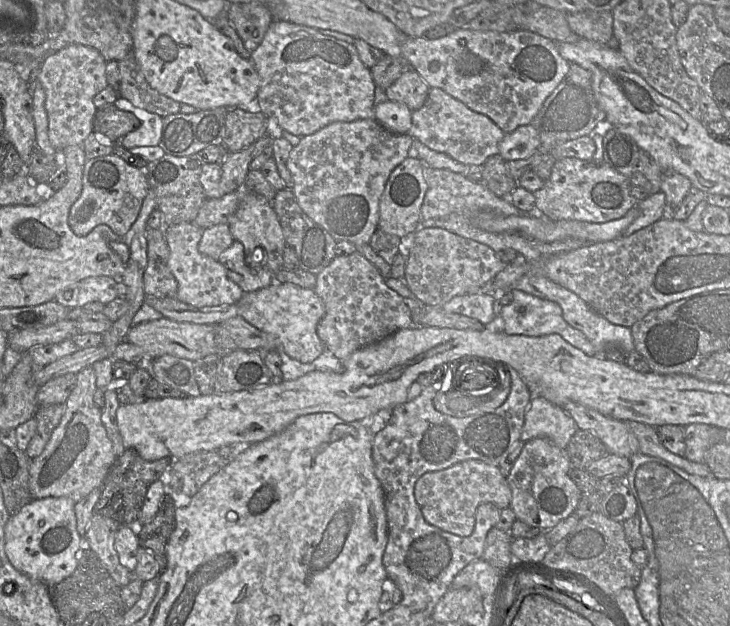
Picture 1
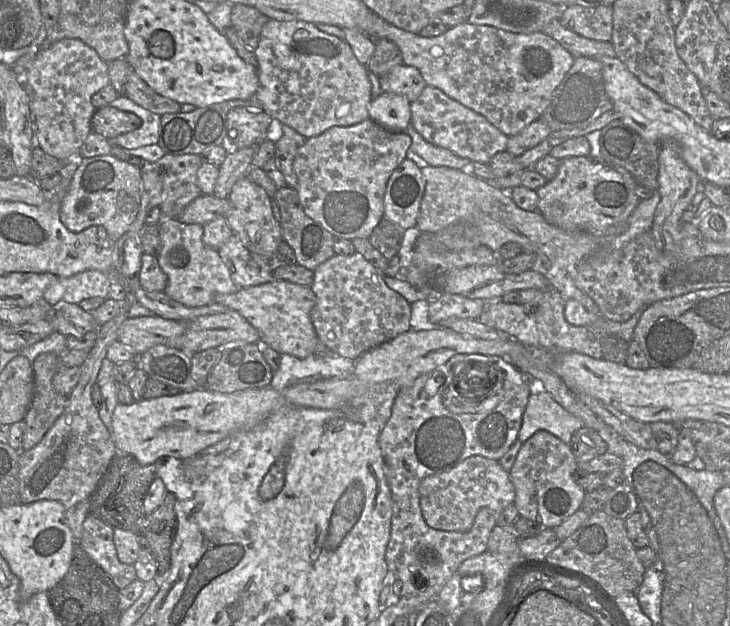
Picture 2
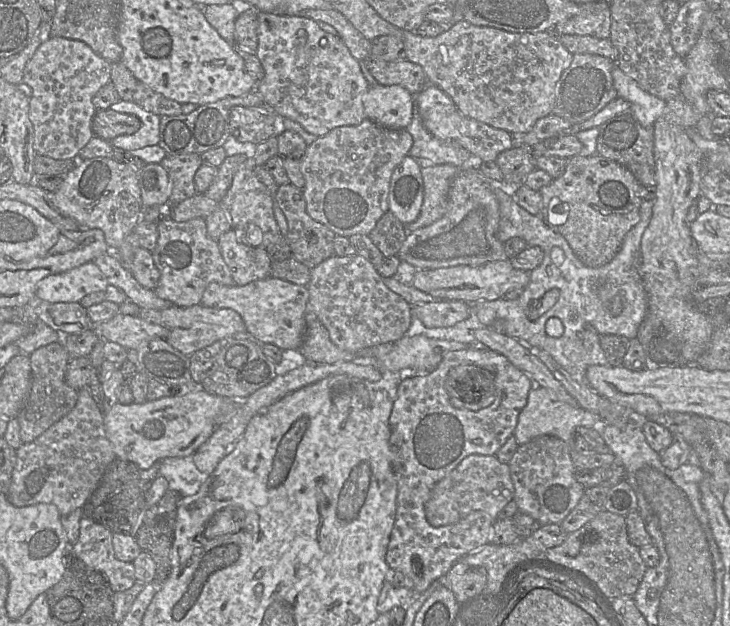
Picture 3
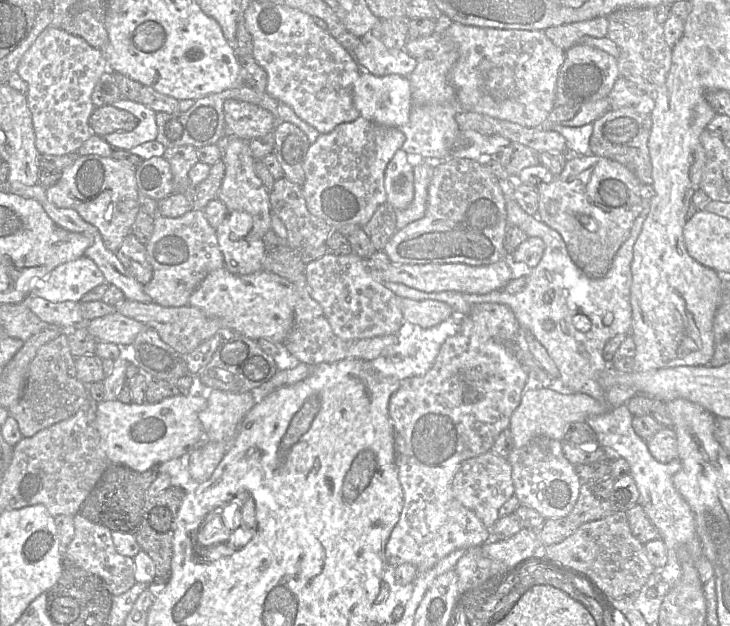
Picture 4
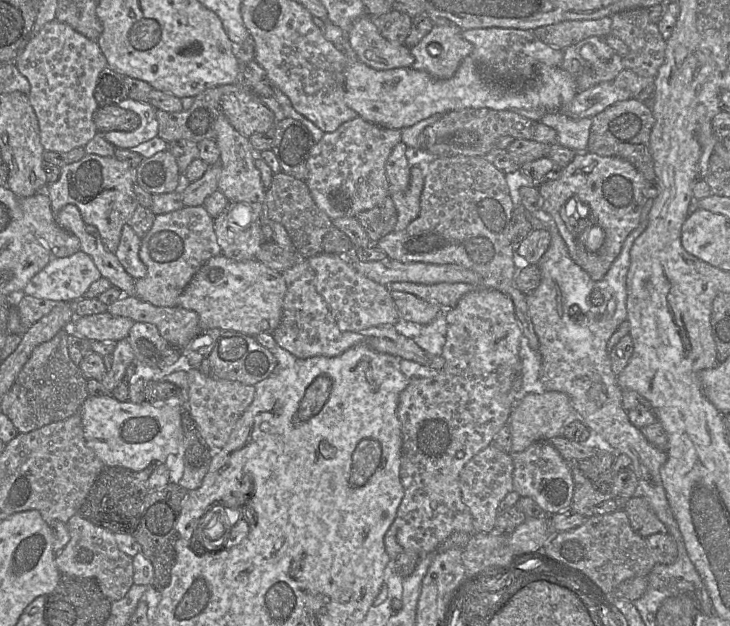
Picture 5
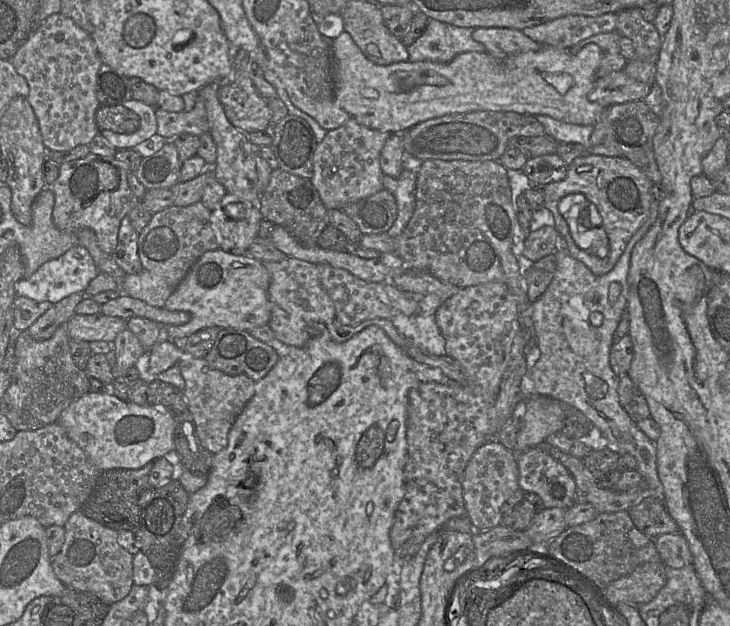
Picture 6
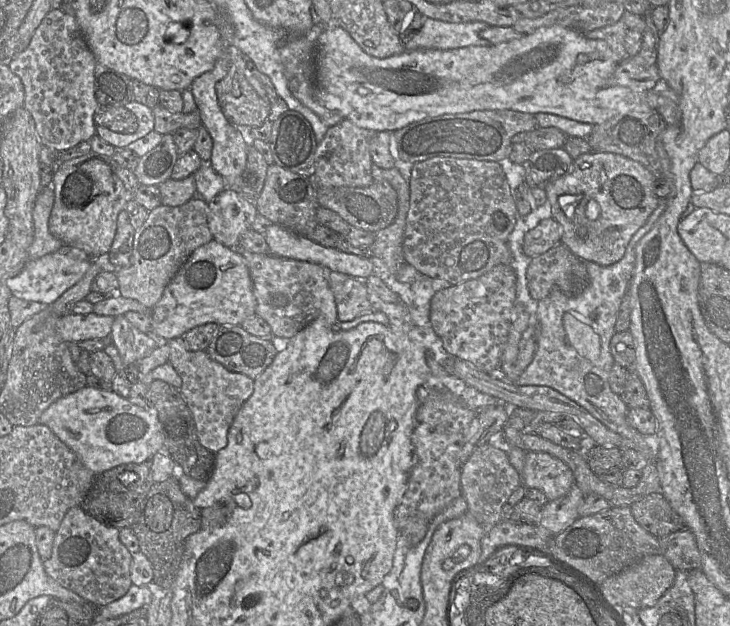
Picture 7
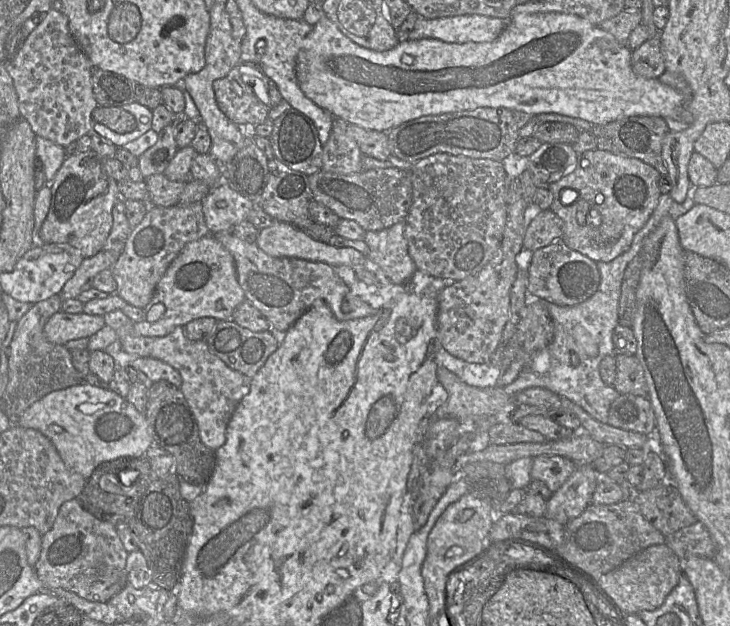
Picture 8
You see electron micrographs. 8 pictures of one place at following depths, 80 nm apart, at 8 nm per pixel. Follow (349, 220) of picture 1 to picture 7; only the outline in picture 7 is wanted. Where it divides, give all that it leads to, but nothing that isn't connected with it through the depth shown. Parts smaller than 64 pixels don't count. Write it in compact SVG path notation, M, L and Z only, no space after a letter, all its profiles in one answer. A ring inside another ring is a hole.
M343 119L338 124L329 127L324 139L318 144L315 162L316 178L318 183L324 187L367 187L374 182L372 175L373 161L370 153L370 140L374 133L381 131L370 131L368 129L356 126L352 121Z

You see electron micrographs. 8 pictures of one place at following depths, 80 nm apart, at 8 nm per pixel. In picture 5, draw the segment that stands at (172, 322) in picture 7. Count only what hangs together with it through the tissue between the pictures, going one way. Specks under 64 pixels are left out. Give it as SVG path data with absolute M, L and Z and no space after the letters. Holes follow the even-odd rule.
M223 254L210 258L194 274L177 300L177 306L195 311L202 331L217 328L249 336L272 333L278 327L286 283L282 274L260 261L235 261Z

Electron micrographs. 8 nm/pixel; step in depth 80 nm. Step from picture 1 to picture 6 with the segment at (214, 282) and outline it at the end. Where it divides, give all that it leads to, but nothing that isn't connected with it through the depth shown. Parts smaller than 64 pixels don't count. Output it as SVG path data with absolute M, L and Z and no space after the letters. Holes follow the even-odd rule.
M198 201L189 206L171 206L154 213L148 225L139 233L138 255L142 270L138 274L126 274L121 285L117 284L120 295L131 296L154 307L164 307L166 300L184 279L192 265L207 251L219 248L210 223L211 211Z

